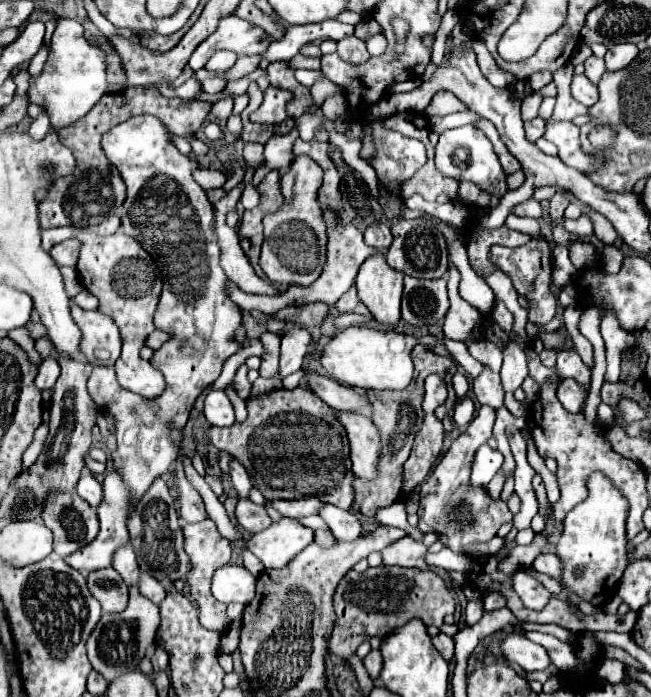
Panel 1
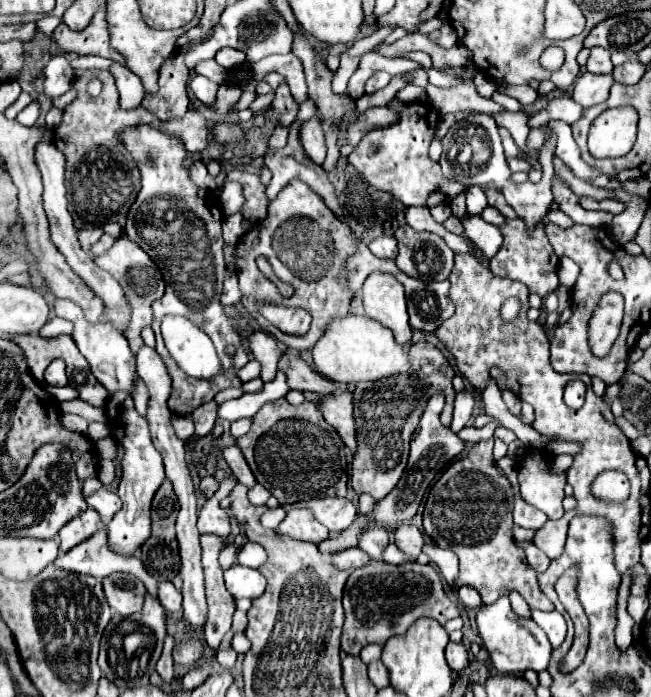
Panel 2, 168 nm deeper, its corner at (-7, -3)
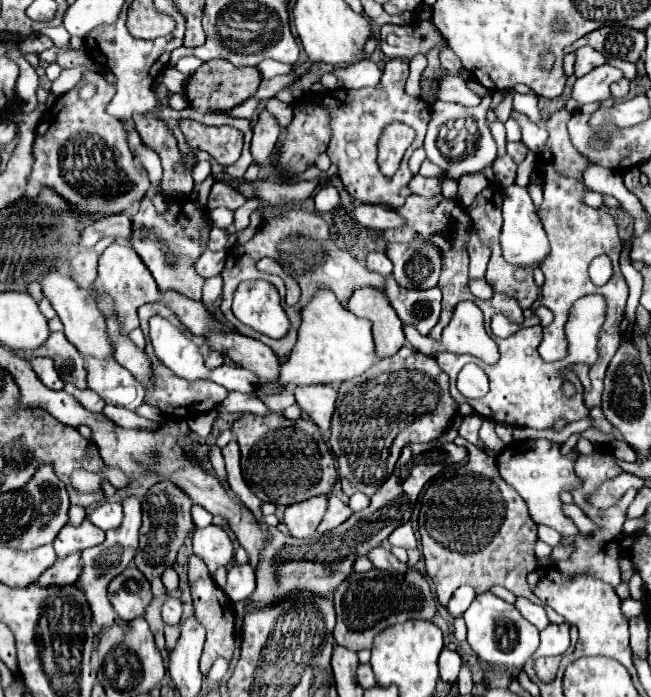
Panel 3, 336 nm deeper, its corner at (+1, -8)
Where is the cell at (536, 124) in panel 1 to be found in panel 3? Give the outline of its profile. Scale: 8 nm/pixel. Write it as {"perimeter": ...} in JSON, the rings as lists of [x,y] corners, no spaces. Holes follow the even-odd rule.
{"perimeter":[[[508,142],[508,154],[512,156],[512,160],[516,164],[520,164],[524,158],[526,158],[526,146],[522,142]]]}

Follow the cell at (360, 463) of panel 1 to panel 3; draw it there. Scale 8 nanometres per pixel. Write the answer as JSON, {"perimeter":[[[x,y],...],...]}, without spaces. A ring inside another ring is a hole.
{"perimeter":[[[328,384],[300,386],[294,390],[294,396],[296,404],[320,426],[320,430],[328,432],[336,402],[336,388]]]}

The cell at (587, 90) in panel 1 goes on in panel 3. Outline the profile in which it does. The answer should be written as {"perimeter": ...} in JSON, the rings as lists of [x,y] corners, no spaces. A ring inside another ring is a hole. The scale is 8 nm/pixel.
{"perimeter":[[[602,64],[600,68],[594,68],[592,72],[576,80],[572,98],[576,98],[580,104],[606,100],[610,98],[610,84],[618,82],[620,78],[622,78],[622,70],[610,64]]]}

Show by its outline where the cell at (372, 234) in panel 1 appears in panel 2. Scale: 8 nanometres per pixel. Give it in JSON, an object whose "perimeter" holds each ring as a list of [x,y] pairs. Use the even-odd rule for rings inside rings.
{"perimeter":[[[380,235],[380,237],[376,237],[376,239],[370,243],[370,251],[372,251],[376,257],[394,259],[394,257],[398,255],[398,241],[396,241],[394,237]]]}

